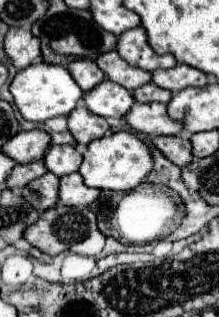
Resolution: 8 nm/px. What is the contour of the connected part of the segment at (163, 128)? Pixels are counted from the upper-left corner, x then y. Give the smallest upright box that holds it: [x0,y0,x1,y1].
[126,102,184,136]

